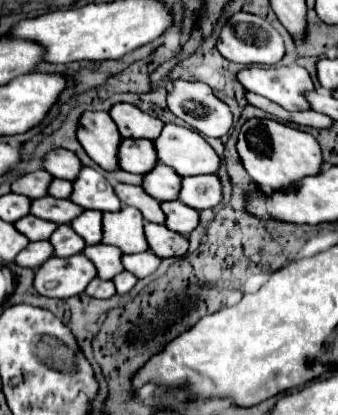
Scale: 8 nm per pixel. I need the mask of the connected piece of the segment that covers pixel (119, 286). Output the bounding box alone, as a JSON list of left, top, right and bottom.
[113,271,137,295]

